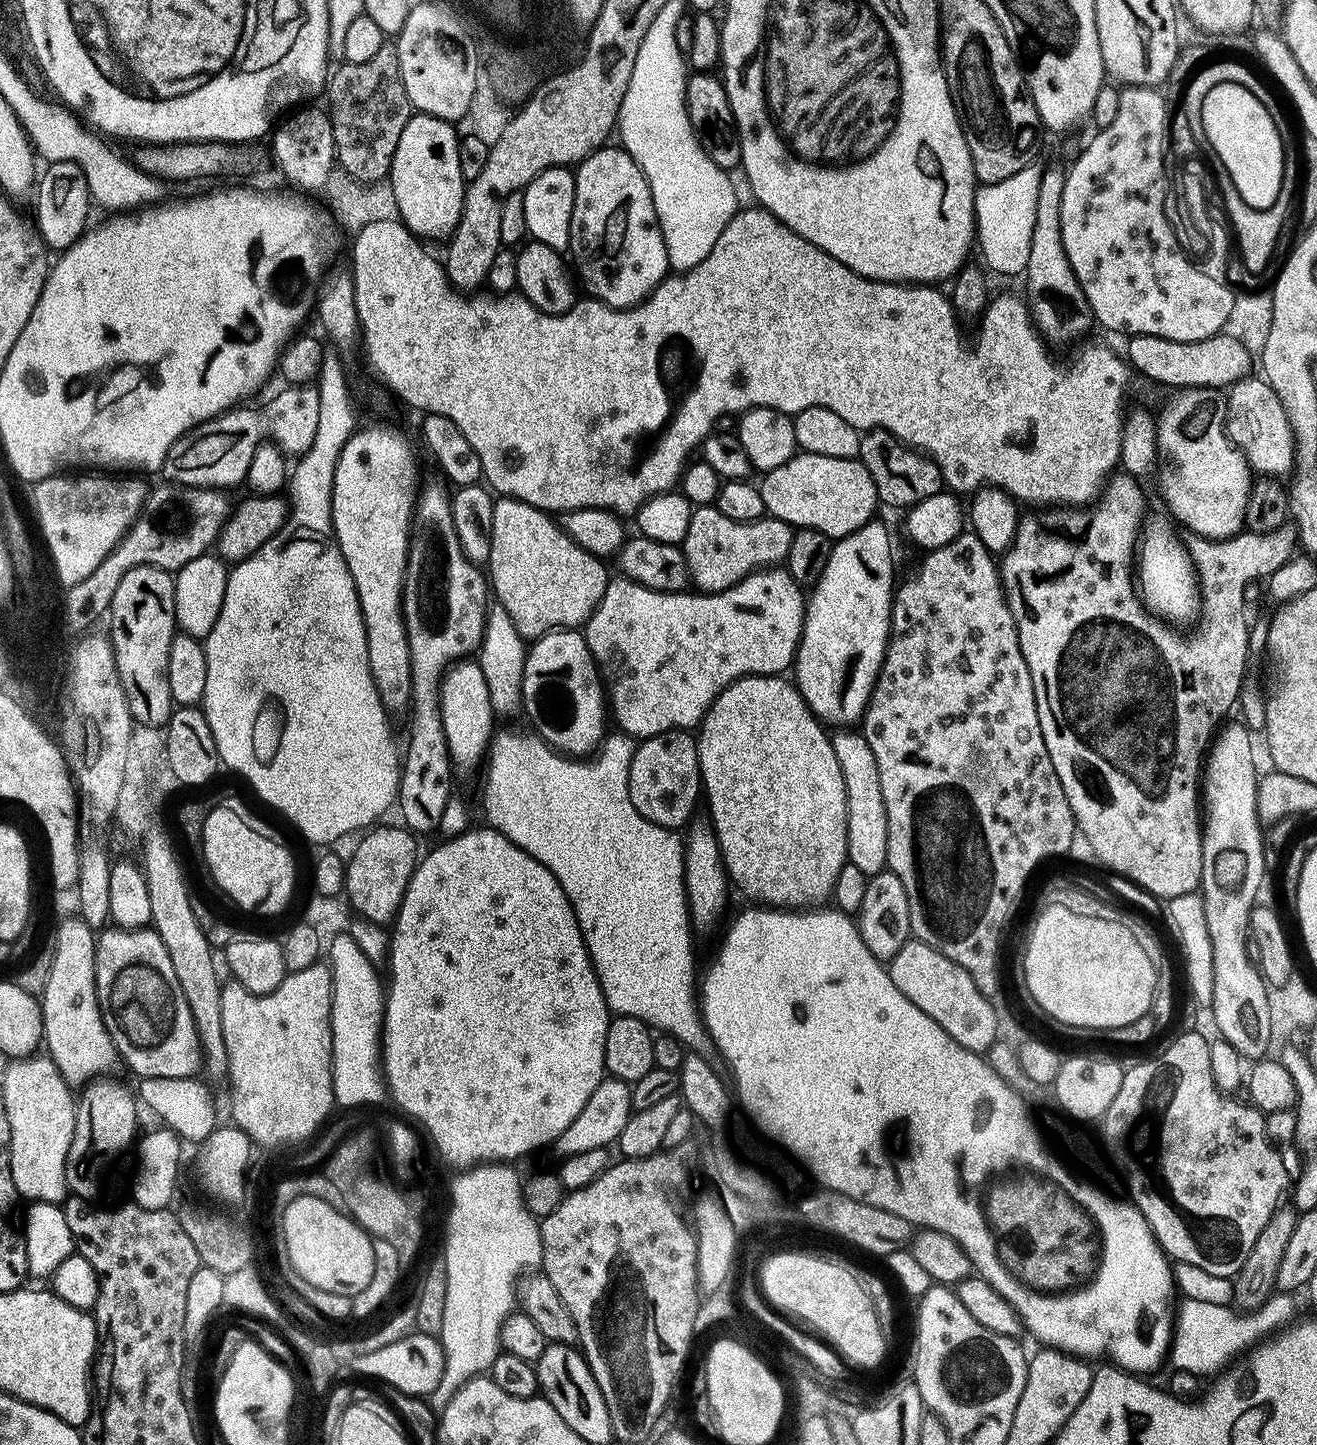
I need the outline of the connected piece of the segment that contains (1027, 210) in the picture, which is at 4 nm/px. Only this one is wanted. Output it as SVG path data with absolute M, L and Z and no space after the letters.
M1033 162L1027 164L1018 174L1010 174L1010 178L1002 178L1002 182L980 184L974 198L974 214L976 215L976 239L979 259L989 273L997 272L1000 276L1023 277L1030 262L1030 241L1034 235L1034 214L1038 214L1038 194L1040 193L1041 165Z

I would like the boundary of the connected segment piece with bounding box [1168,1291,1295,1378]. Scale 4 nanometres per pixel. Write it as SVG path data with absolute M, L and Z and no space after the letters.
M1277 1291L1253 1311L1238 1311L1229 1305L1183 1299L1174 1318L1168 1359L1171 1367L1192 1372L1199 1378L1217 1375L1231 1361L1237 1359L1240 1352L1245 1353L1250 1347L1288 1324L1295 1317L1293 1299L1295 1297L1291 1293Z

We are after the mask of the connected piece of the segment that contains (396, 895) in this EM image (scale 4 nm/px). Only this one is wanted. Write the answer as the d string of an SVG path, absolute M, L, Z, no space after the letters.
M404 826L380 827L373 827L359 837L361 840L357 842L352 857L349 855L346 860L344 887L347 903L351 907L353 904L363 919L388 926L396 919L396 912L400 909L400 903L406 894L406 886L418 863L417 837Z

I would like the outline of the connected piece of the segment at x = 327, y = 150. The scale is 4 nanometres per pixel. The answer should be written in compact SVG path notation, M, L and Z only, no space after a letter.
M306 106L300 109L297 109L292 115L289 115L286 119L288 119L281 127L280 125L273 131L273 134L271 135L270 141L272 140L272 154L274 156L274 160L279 168L279 170L282 172L283 176L291 183L289 184L293 189L296 189L297 191L300 191L304 194L312 194L308 192L317 192L321 193L325 186L326 181L328 179L328 175L330 172L336 167L336 159L335 159L335 144L333 142L333 126L332 126L332 120L329 119L328 113L325 109L318 108L308 108L312 106Z

